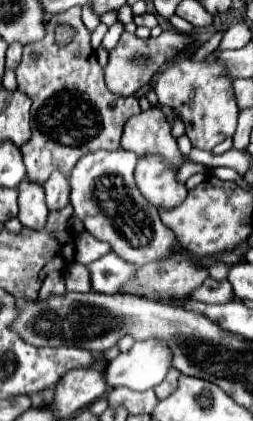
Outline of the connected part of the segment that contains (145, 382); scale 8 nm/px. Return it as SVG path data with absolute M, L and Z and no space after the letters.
M144 339L136 341L130 351L120 353L106 367L108 387L128 387L134 391L146 391L160 385L170 367L174 353L166 341Z

